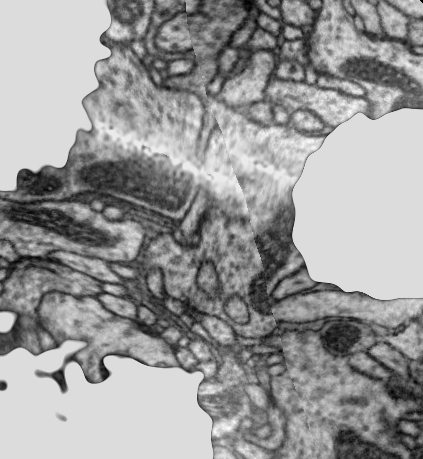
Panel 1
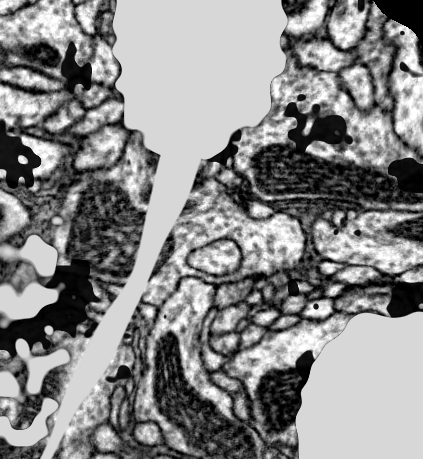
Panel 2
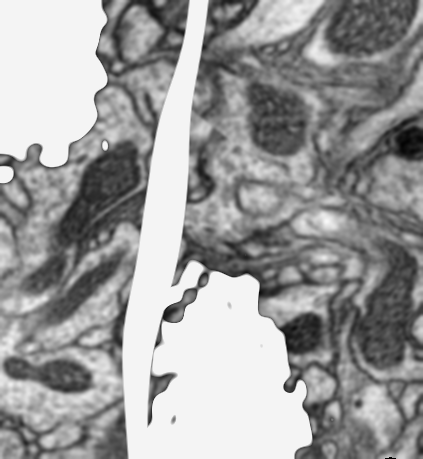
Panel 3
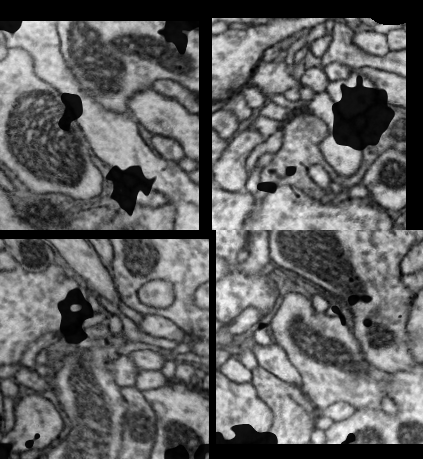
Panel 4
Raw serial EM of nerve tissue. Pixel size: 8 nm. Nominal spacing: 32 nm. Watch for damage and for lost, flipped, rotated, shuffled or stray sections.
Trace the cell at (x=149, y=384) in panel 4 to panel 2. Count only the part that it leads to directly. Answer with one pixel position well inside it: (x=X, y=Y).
(x=227, y=344)

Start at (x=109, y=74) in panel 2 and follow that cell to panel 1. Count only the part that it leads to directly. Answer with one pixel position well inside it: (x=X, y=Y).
(x=297, y=50)

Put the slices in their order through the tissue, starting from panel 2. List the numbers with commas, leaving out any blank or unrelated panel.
2, 3, 1, 4

